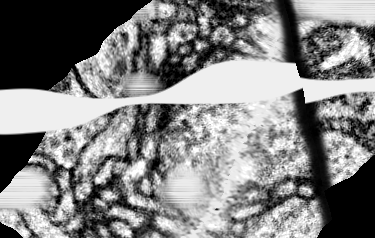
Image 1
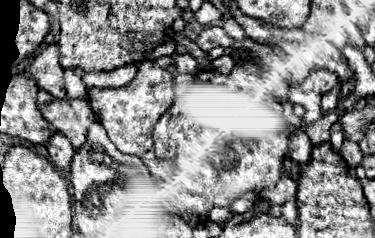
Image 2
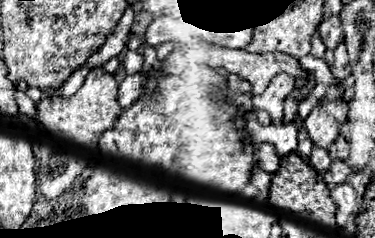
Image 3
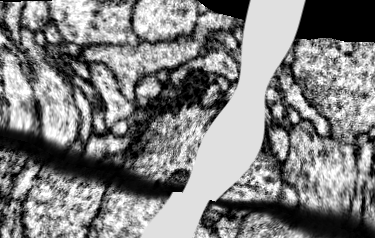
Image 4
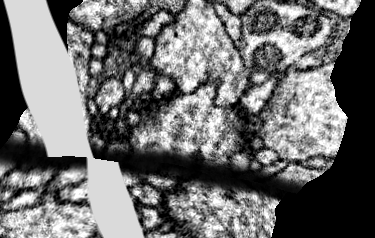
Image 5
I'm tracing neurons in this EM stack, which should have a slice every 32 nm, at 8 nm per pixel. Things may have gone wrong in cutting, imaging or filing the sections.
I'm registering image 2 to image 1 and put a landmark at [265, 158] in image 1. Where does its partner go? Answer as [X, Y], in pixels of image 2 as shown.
[217, 181]

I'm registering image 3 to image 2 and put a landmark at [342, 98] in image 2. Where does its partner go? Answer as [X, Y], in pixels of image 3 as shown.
[304, 97]

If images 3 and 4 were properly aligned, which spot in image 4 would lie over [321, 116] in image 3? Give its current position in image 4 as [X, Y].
[64, 105]

